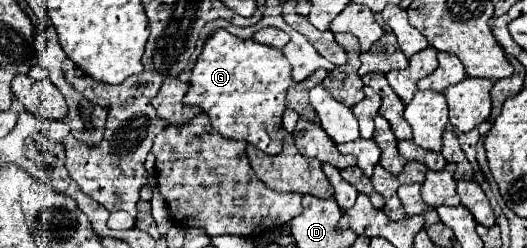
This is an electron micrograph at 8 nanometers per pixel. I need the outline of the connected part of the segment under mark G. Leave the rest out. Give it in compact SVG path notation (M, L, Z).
M217 29L205 41L195 61L183 103L207 113L213 129L221 137L243 139L265 155L277 155L283 141L279 129L285 111L285 93L291 85L291 65L279 49L255 43L253 39L239 39L225 29Z

